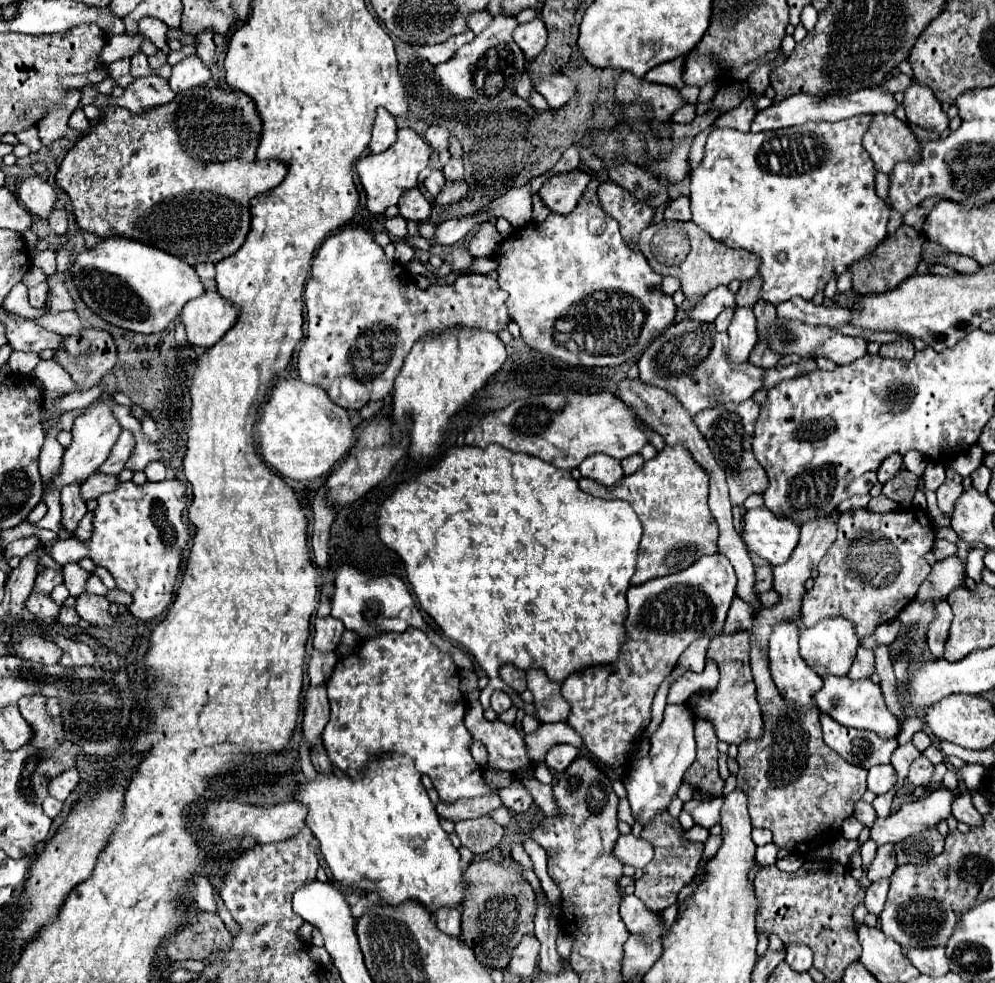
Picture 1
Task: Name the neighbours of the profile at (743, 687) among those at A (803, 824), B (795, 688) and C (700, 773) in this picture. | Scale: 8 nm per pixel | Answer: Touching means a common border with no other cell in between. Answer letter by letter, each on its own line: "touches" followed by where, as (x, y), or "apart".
A: touches (756, 699)
B: apart
C: touches (711, 722)

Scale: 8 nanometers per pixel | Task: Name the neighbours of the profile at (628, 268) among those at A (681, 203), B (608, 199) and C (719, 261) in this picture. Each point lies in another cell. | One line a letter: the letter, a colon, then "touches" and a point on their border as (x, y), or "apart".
A: apart
B: touches (610, 216)
C: touches (652, 268)

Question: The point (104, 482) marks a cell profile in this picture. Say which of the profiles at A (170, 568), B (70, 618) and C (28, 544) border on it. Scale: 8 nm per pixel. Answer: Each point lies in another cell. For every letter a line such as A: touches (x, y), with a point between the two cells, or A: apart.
A: touches (109, 491)
B: apart
C: apart

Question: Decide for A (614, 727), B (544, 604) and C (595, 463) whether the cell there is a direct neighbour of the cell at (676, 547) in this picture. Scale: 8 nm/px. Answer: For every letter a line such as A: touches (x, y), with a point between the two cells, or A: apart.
A: touches (675, 572)
B: touches (635, 514)
C: touches (601, 483)

